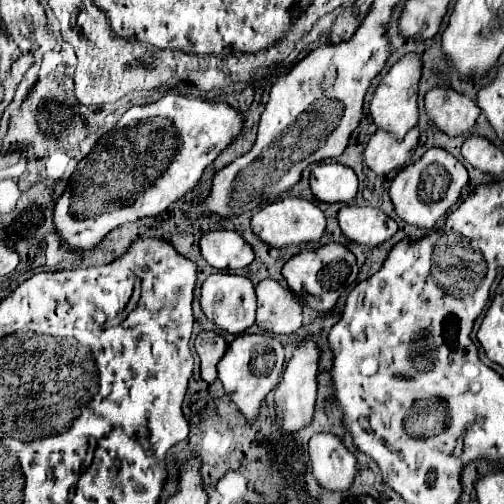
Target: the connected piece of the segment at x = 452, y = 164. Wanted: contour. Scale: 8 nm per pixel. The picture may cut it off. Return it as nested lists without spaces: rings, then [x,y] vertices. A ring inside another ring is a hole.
[[[430,147],[418,161],[400,169],[390,185],[390,197],[396,207],[398,219],[412,225],[422,225],[426,229],[434,227],[438,217],[446,215],[446,211],[460,199],[462,187],[468,183],[466,167],[446,149]]]

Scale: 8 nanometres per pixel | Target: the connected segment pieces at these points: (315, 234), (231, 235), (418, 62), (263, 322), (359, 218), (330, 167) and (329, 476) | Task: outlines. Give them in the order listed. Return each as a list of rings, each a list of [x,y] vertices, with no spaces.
[[[286,197],[280,199],[276,203],[266,205],[264,209],[260,209],[252,221],[252,231],[270,247],[286,247],[286,245],[302,245],[302,243],[314,243],[322,237],[324,229],[326,229],[326,217],[324,211],[310,199],[302,199],[302,197]]]
[[[210,231],[200,239],[202,257],[220,271],[234,271],[254,261],[252,247],[236,231]]]
[[[418,53],[404,55],[376,87],[374,97],[370,101],[370,113],[380,131],[394,133],[402,139],[416,123],[418,123],[418,83],[422,77],[422,57]]]
[[[264,279],[256,285],[256,295],[258,295],[258,315],[256,323],[268,331],[268,333],[294,333],[302,325],[302,303],[292,295],[288,287],[282,287],[274,279]]]
[[[346,205],[338,213],[340,227],[348,239],[360,245],[378,245],[398,231],[398,223],[376,207]]]
[[[322,163],[312,169],[310,187],[320,201],[350,203],[358,193],[358,177],[342,163]]]
[[[316,433],[310,439],[310,459],[312,459],[312,471],[318,479],[318,483],[328,491],[346,491],[352,485],[352,479],[356,475],[356,455],[352,449],[348,449],[342,441],[342,437],[334,433]]]

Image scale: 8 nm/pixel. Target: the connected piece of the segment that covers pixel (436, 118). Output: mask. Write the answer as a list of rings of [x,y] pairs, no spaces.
[[[434,87],[426,93],[426,111],[430,119],[446,133],[446,135],[462,135],[472,131],[480,107],[468,95],[462,95],[454,89]]]

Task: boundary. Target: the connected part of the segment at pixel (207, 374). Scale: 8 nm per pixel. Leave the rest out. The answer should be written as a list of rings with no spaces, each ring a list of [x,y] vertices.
[[[202,331],[202,333],[198,333],[198,337],[194,341],[194,347],[196,347],[196,353],[202,361],[202,365],[200,365],[202,379],[206,383],[212,383],[218,377],[216,365],[228,349],[226,339],[220,333],[214,333],[214,331]]]

